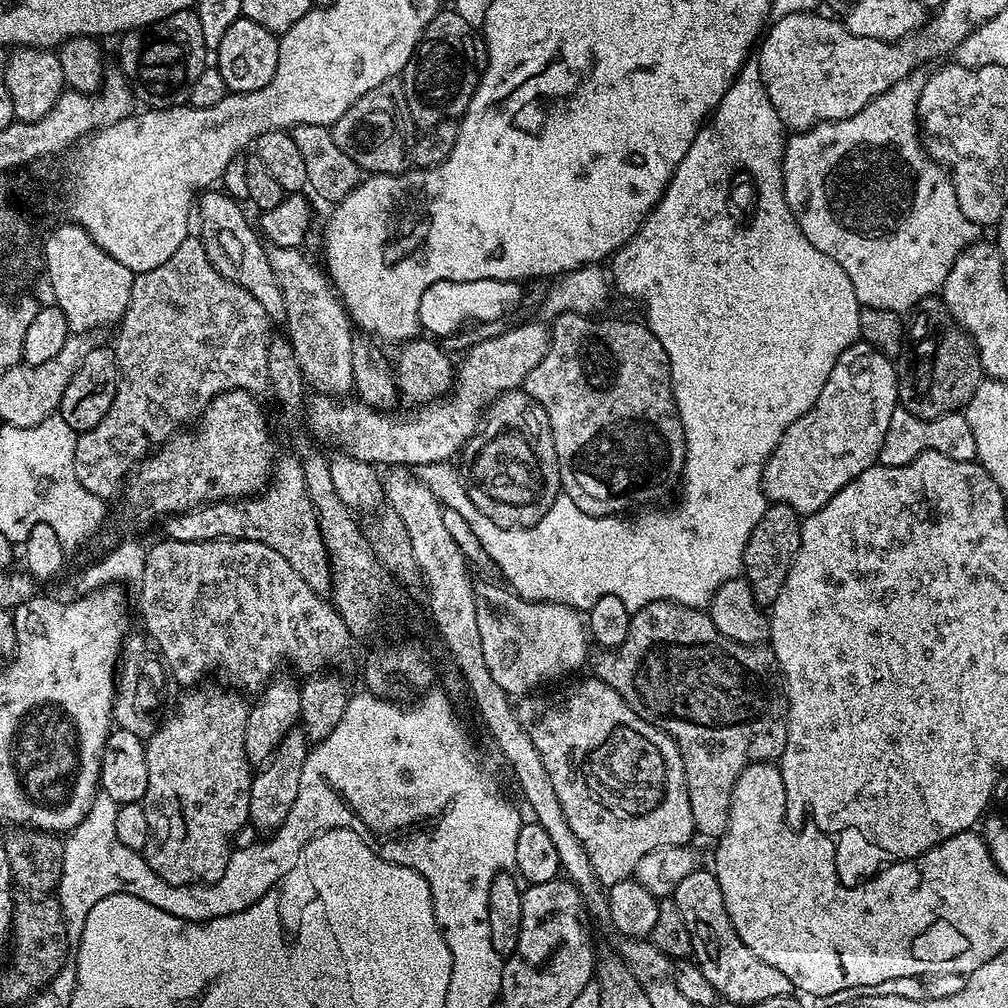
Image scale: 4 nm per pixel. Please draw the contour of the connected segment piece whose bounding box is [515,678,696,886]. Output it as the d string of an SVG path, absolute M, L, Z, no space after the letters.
M591 678L576 684L573 688L564 688L553 696L536 696L540 694L528 694L515 705L516 716L520 725L530 734L530 742L538 746L538 754L542 754L542 762L546 762L546 774L550 774L550 782L554 782L554 790L558 794L558 802L562 802L562 814L566 814L566 822L570 822L570 830L578 834L578 842L586 846L586 854L590 854L590 866L594 866L594 874L600 883L611 886L614 882L622 882L629 879L635 873L638 862L650 850L670 846L671 844L688 844L691 836L694 836L694 814L690 812L690 794L686 782L686 770L682 762L680 748L666 735L661 728L655 728L650 722L646 722L625 702L622 694L614 690L605 680Z

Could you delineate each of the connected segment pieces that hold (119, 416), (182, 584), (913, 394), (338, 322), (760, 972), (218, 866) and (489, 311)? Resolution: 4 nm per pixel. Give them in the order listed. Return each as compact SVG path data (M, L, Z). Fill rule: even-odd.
M199 238L184 240L182 246L178 246L178 250L174 250L174 254L170 254L170 258L166 258L166 262L162 262L162 266L154 266L154 270L139 273L133 279L132 289L130 290L130 306L118 325L120 333L116 336L116 344L114 343L116 364L120 367L120 380L116 384L114 402L110 402L110 410L106 410L106 418L102 418L102 422L98 422L98 426L94 426L88 432L79 433L76 438L74 474L78 478L78 482L82 482L82 486L86 490L90 490L90 494L100 497L105 502L111 501L111 496L119 497L121 495L122 485L141 460L185 426L199 421L200 417L209 411L211 404L208 403L211 400L215 401L220 393L243 390L260 394L263 388L267 389L270 384L268 379L268 342L274 335L274 329L271 326L273 327L270 323L270 317L266 314L266 310L262 310L262 302L258 302L258 298L254 298L254 294L250 294L242 286L238 286L225 278L212 265L206 254L204 241Z
M161 538L145 551L139 588L143 631L158 642L171 679L188 684L184 686L199 685L208 678L203 676L221 668L228 672L233 680L229 681L237 689L256 694L281 671L283 660L293 660L304 668L316 668L312 670L324 670L335 665L332 663L354 644L354 637L335 607L314 591L278 550L253 540L178 542Z
M939 295L927 296L918 302L906 328L904 347L895 361L896 399L905 408L923 420L959 412L968 407L974 390L985 379L976 344L948 312Z
M267 247L267 261L282 286L286 335L298 358L300 372L311 389L344 398L355 387L351 317L327 273L308 260L299 248Z
M698 870L694 874L686 874L682 882L678 882L674 899L678 910L682 910L682 918L686 918L686 926L690 930L692 939L692 956L696 965L706 974L706 980L714 986L719 997L729 1000L732 1004L748 1004L755 1006L758 1002L766 1002L766 998L782 998L783 996L793 995L794 989L790 978L782 974L774 966L762 962L742 938L738 938L738 930L734 930L734 922L730 922L730 914L726 914L726 902L722 898L722 886L718 886L718 878L715 871Z
M205 683L203 686L196 686L191 690L185 691L188 693L177 702L176 709L161 722L160 729L156 733L153 731L147 737L144 745L148 785L146 786L146 794L142 803L146 810L146 822L150 822L150 838L148 839L146 849L146 859L148 865L168 884L213 884L218 878L222 878L222 874L228 865L228 860L232 857L234 851L232 839L243 830L244 824L246 828L246 825L249 823L250 792L254 775L253 761L249 760L246 754L246 726L248 725L250 704L249 701L243 700L245 697L235 687L219 688L216 684L207 684Z
M443 279L434 282L422 294L419 302L417 321L421 329L436 338L447 338L461 327L471 323L484 323L486 321L501 320L506 312L513 306L517 307L523 296L524 288L519 281L498 279L474 279L466 282L454 282Z

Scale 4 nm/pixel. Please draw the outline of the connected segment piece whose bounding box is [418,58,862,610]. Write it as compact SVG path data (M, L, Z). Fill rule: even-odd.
M750 58L742 65L734 82L726 90L722 102L716 107L711 124L712 128L704 126L696 133L694 142L690 142L690 150L686 150L686 158L682 158L682 162L678 162L660 201L653 206L652 211L642 221L640 229L614 253L610 260L610 265L612 264L612 272L610 268L611 283L620 284L622 291L633 292L644 303L645 317L643 316L643 319L646 321L648 329L654 334L654 338L658 338L658 342L662 342L662 346L666 350L666 358L670 362L670 378L676 399L676 409L684 427L685 445L682 465L684 489L680 492L680 501L673 508L652 506L649 507L652 508L649 512L644 512L641 516L634 517L633 520L623 520L625 517L620 514L615 516L586 514L569 496L561 494L556 497L550 510L546 510L546 514L542 514L538 523L532 524L528 528L503 528L490 518L486 518L486 514L482 514L482 510L478 510L478 506L474 506L474 502L468 497L468 490L461 473L460 476L456 473L455 463L422 465L418 468L420 481L426 486L430 486L430 490L439 498L445 508L453 508L458 514L462 514L467 530L469 528L476 535L476 540L484 547L485 554L500 567L501 574L508 579L507 587L524 600L566 604L570 608L587 610L594 606L594 602L598 602L598 598L617 596L622 598L622 602L630 610L644 608L647 604L653 604L659 600L671 600L673 604L681 604L687 608L707 609L711 605L716 591L727 580L737 579L743 573L746 544L750 542L750 536L754 534L754 528L758 526L758 522L762 522L762 514L766 514L770 503L762 486L762 474L770 454L778 446L782 434L786 434L788 427L799 416L806 414L806 410L810 410L810 406L814 406L814 402L818 402L818 394L822 394L822 386L826 386L826 378L830 378L830 370L834 370L840 355L850 345L861 339L860 310L862 305L854 294L854 286L850 282L846 270L842 270L842 266L838 266L838 262L834 262L834 258L822 254L822 250L815 248L810 242L810 238L806 238L806 234L802 234L784 197L784 175L780 162L784 158L785 126L778 118L778 112L774 110L774 106L766 94L764 83L760 81L760 66L755 59ZM735 168L745 168L748 172L756 172L756 184L760 187L760 197L756 200L756 217L749 224L736 224L735 218L728 213L728 183L732 180L732 171Z

